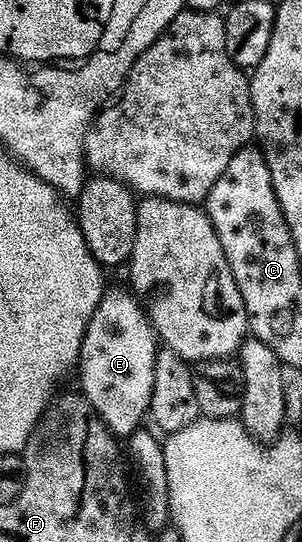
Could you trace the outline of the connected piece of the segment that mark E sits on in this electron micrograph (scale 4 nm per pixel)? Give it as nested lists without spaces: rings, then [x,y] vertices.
[[[104,293],[99,313],[91,321],[91,329],[83,341],[83,357],[77,367],[77,374],[83,377],[82,397],[119,440],[140,433],[143,421],[148,421],[155,365],[161,349],[159,335],[147,318],[147,311],[128,294]]]

